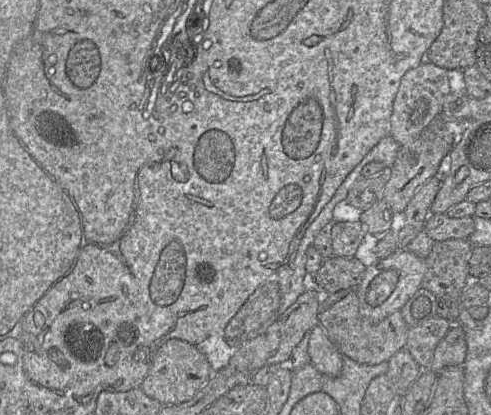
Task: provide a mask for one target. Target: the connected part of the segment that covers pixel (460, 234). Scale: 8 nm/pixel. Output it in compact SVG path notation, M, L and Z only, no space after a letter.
M431 213L422 230L434 241L444 241L448 239L468 239L474 228L473 216L452 218L445 213Z

